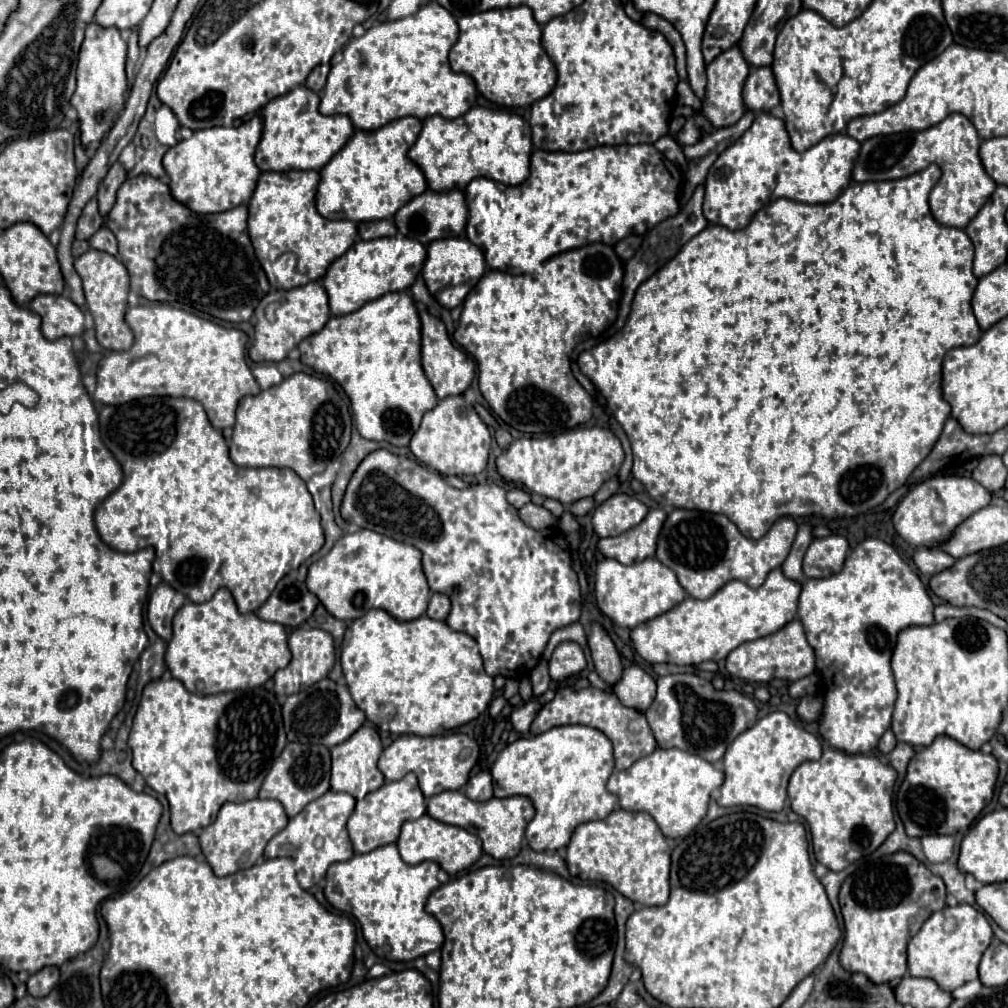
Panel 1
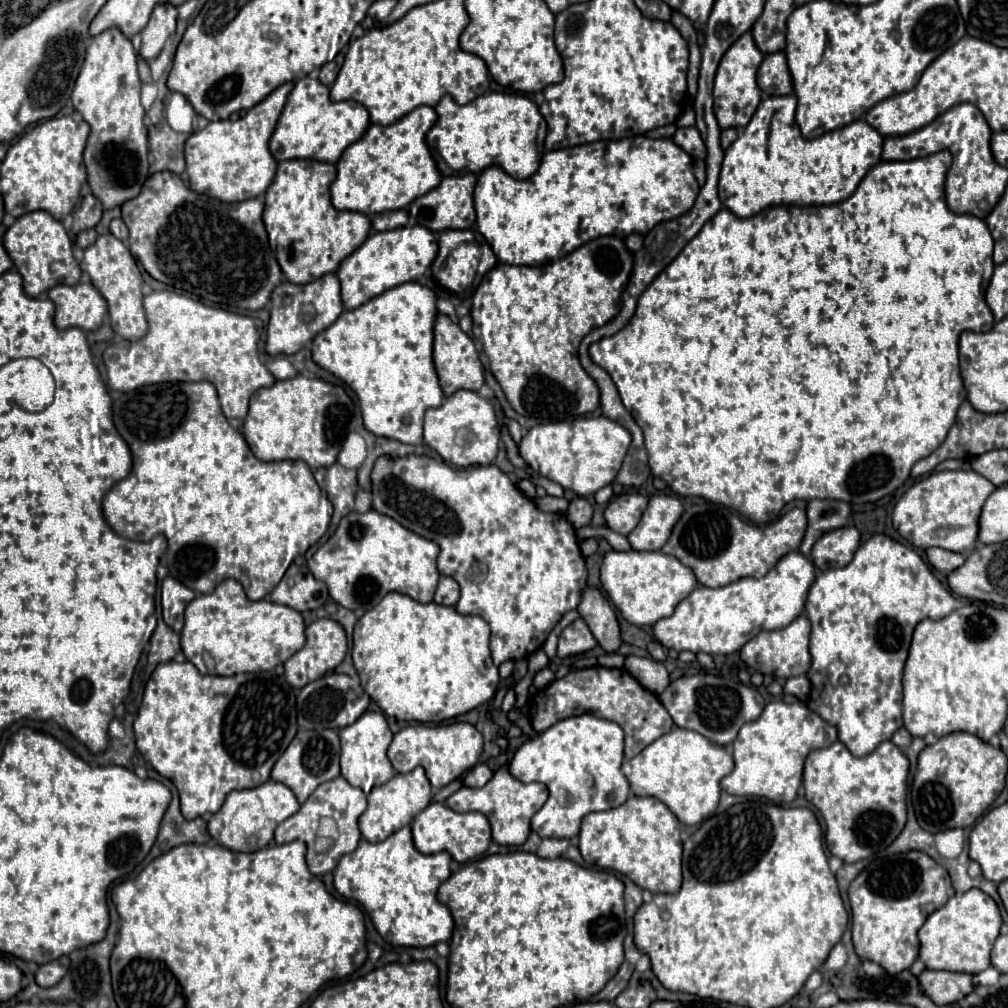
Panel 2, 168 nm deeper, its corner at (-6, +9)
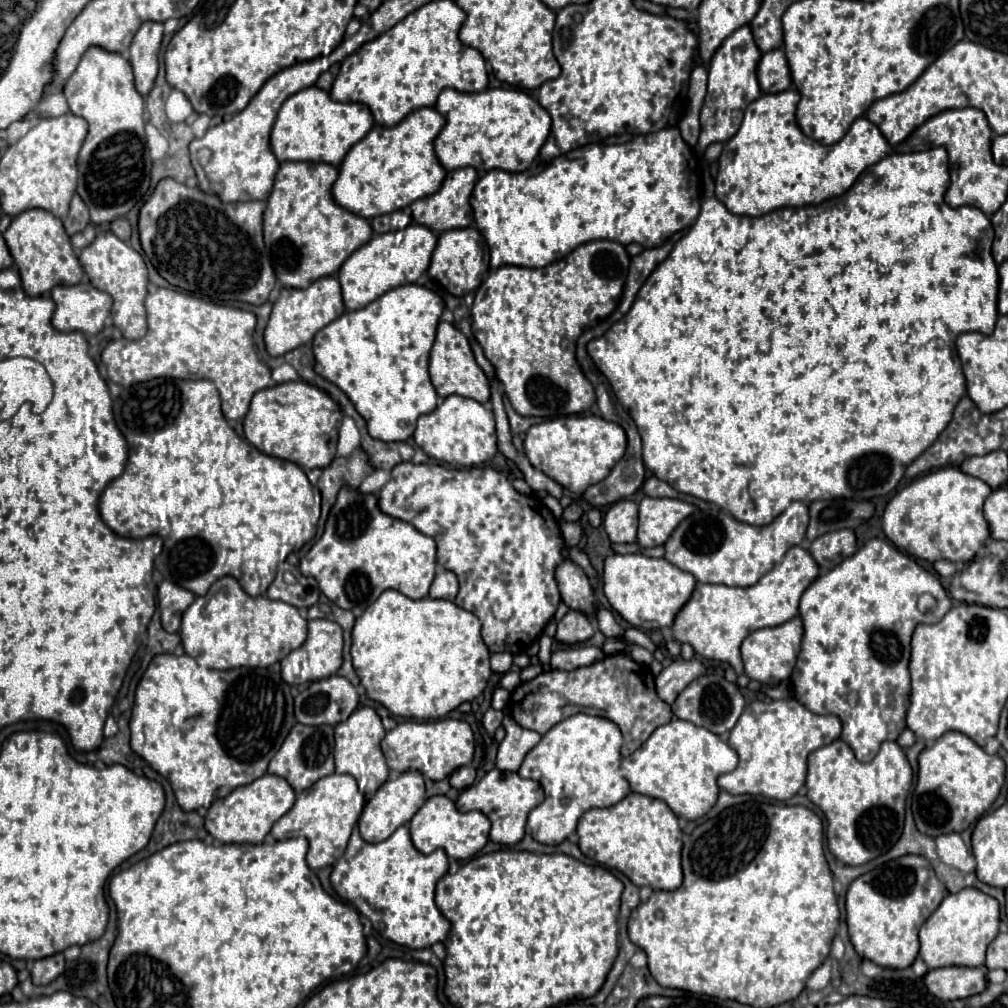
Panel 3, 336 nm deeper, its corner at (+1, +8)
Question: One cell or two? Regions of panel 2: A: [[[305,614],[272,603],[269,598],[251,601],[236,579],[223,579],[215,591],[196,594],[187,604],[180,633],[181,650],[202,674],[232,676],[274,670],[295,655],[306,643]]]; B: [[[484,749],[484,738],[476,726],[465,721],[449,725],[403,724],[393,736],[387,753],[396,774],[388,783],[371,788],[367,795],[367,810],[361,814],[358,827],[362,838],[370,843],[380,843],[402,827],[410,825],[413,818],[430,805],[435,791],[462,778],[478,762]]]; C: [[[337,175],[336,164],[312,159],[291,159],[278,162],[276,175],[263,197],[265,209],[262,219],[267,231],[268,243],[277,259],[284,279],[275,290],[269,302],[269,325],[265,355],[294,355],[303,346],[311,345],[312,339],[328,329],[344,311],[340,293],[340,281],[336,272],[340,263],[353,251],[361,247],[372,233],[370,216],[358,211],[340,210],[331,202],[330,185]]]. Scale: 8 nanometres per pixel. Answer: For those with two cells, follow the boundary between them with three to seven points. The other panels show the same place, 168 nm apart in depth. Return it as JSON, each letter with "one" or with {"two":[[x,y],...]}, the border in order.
{"A":"one","B":{"two":[[396,773],[407,772],[419,765],[434,789]]},"C":{"two":[[335,272],[323,274],[311,282],[302,284],[296,284],[288,279],[284,279]]}}

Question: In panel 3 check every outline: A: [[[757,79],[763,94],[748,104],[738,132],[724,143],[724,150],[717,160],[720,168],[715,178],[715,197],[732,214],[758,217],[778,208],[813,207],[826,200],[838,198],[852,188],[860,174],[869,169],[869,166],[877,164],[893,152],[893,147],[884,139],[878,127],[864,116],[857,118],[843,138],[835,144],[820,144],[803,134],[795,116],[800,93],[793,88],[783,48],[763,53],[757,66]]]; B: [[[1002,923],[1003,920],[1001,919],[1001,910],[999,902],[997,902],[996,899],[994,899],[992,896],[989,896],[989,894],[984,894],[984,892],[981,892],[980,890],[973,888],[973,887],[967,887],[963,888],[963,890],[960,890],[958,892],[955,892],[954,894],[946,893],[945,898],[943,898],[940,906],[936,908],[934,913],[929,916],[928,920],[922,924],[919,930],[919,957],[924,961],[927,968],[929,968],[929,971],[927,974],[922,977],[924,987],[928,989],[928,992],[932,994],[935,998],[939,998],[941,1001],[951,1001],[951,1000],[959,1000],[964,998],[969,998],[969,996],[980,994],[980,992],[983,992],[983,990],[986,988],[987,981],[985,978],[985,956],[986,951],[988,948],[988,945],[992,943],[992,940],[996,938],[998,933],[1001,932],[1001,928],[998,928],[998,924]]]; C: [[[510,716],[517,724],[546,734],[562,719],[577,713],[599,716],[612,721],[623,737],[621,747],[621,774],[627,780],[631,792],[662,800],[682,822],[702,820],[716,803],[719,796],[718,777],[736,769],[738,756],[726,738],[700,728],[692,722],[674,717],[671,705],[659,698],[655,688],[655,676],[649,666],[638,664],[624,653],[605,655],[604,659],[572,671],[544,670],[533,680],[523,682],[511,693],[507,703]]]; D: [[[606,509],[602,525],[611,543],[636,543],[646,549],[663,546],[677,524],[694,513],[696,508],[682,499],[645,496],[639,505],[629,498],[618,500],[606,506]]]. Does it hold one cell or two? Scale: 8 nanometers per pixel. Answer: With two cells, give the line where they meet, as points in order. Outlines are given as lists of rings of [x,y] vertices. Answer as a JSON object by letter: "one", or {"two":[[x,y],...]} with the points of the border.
{"A":{"two":[[792,87],[775,93],[763,93]]},"B":{"two":[[984,967],[949,965],[929,970]]},"C":{"two":[[673,717],[660,725],[631,754],[622,758]]},"D":{"two":[[639,505],[637,524],[635,542]]}}

